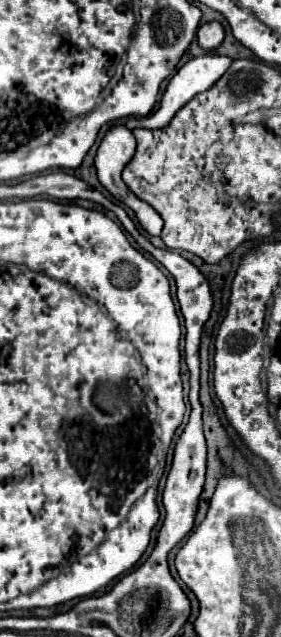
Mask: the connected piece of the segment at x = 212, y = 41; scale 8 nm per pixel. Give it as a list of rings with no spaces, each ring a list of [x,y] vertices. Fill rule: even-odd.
[[[207,22],[197,32],[197,40],[199,40],[201,48],[205,48],[205,50],[217,48],[223,42],[223,36],[225,36],[225,30],[219,22]]]

